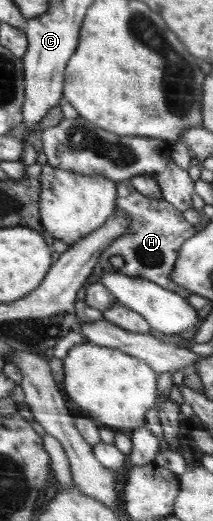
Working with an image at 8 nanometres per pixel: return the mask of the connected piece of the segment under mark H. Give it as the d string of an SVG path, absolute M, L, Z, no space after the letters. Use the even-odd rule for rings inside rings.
M130 180L116 183L119 198L116 208L128 216L128 231L113 244L109 244L99 260L98 267L105 273L123 273L129 277L144 277L162 288L187 298L187 289L173 283L173 270L180 259L180 250L188 239L195 235L195 227L183 220L180 209L175 208L163 198L149 198L137 192Z

